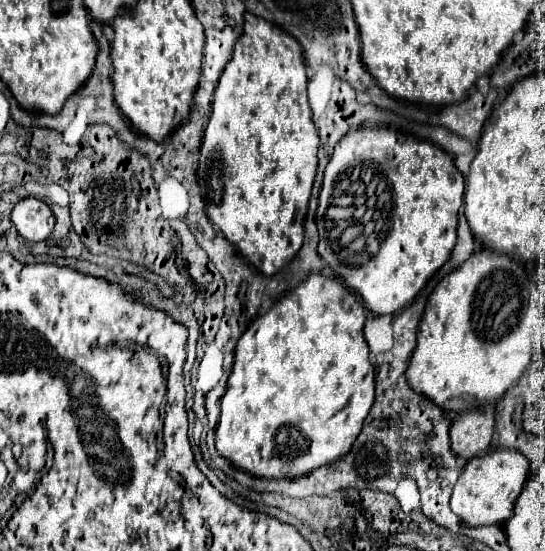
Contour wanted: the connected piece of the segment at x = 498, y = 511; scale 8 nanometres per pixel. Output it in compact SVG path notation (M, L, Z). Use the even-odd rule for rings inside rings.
M495 447L489 449L485 455L473 457L463 473L459 475L459 481L453 487L451 493L451 511L469 527L479 525L503 525L511 513L515 499L519 497L523 483L527 479L529 461L517 453L517 449L503 449Z

